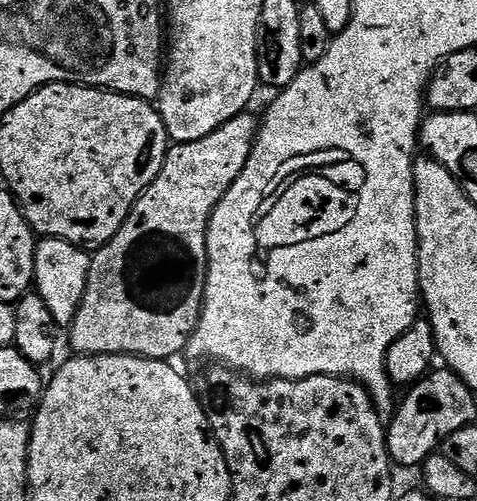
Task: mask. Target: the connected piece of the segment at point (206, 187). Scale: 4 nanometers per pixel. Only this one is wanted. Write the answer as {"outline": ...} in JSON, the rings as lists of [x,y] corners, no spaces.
{"outline":[[[248,110],[239,112],[237,116],[230,118],[230,122],[218,126],[218,130],[214,130],[214,134],[206,134],[206,138],[198,138],[194,142],[185,144],[173,143],[169,147],[166,158],[162,162],[162,170],[158,170],[158,178],[154,182],[150,182],[146,191],[136,199],[136,205],[130,210],[130,214],[118,230],[118,234],[114,234],[114,238],[110,238],[110,242],[106,242],[101,248],[95,249],[86,282],[86,294],[78,306],[78,314],[70,325],[73,348],[71,351],[73,353],[81,356],[122,356],[127,354],[144,356],[148,360],[171,361],[172,356],[178,355],[179,352],[181,355],[187,349],[188,339],[194,334],[196,323],[200,321],[200,311],[204,305],[204,287],[208,277],[208,247],[206,246],[208,223],[218,202],[222,202],[226,190],[230,190],[230,186],[234,186],[238,174],[242,174],[252,153],[252,148],[256,145],[256,135],[260,132],[260,120],[252,117],[250,113],[251,111]]]}

